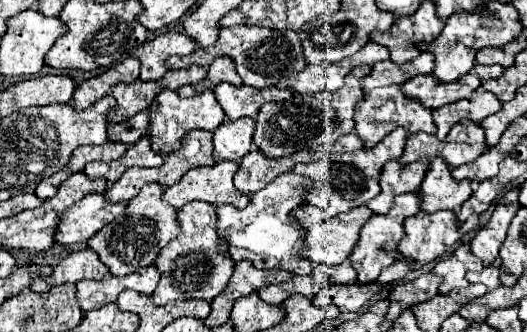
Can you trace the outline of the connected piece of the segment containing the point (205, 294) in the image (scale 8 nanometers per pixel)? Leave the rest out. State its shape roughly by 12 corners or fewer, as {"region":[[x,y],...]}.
{"region":[[215,205],[177,211],[181,233],[155,261],[159,307],[211,301],[233,275]]}

